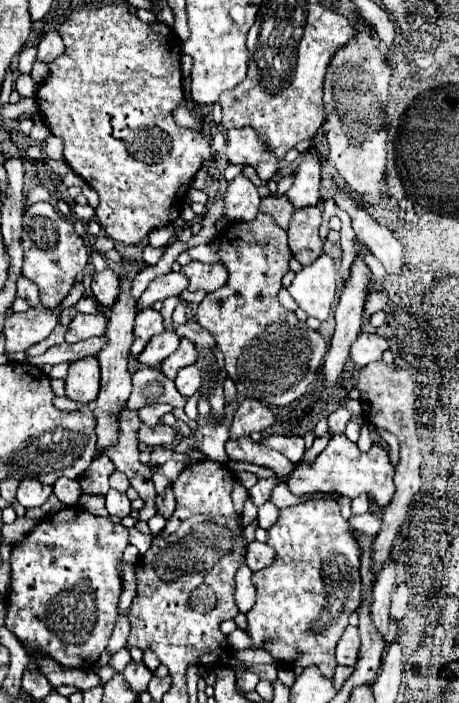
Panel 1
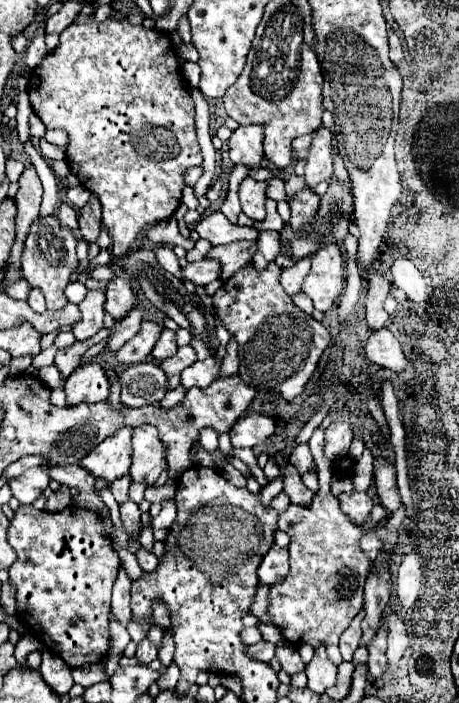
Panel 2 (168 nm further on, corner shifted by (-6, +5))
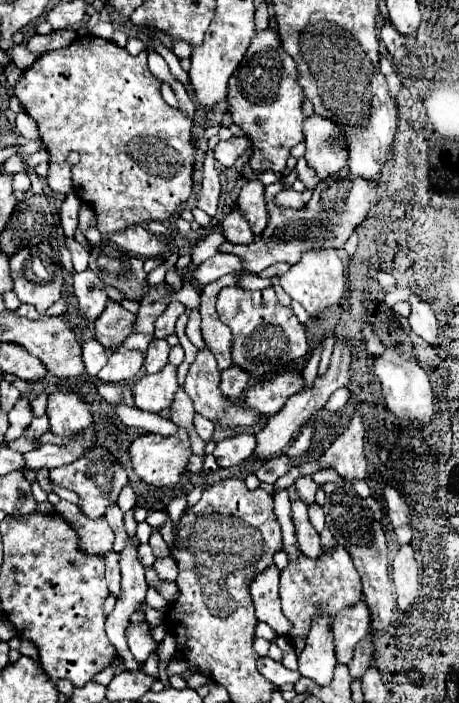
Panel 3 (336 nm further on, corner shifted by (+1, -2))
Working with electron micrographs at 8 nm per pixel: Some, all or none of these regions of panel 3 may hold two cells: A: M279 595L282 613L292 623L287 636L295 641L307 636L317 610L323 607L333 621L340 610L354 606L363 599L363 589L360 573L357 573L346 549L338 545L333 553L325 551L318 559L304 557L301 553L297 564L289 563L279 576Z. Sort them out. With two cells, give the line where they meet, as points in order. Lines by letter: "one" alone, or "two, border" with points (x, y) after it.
A: one

